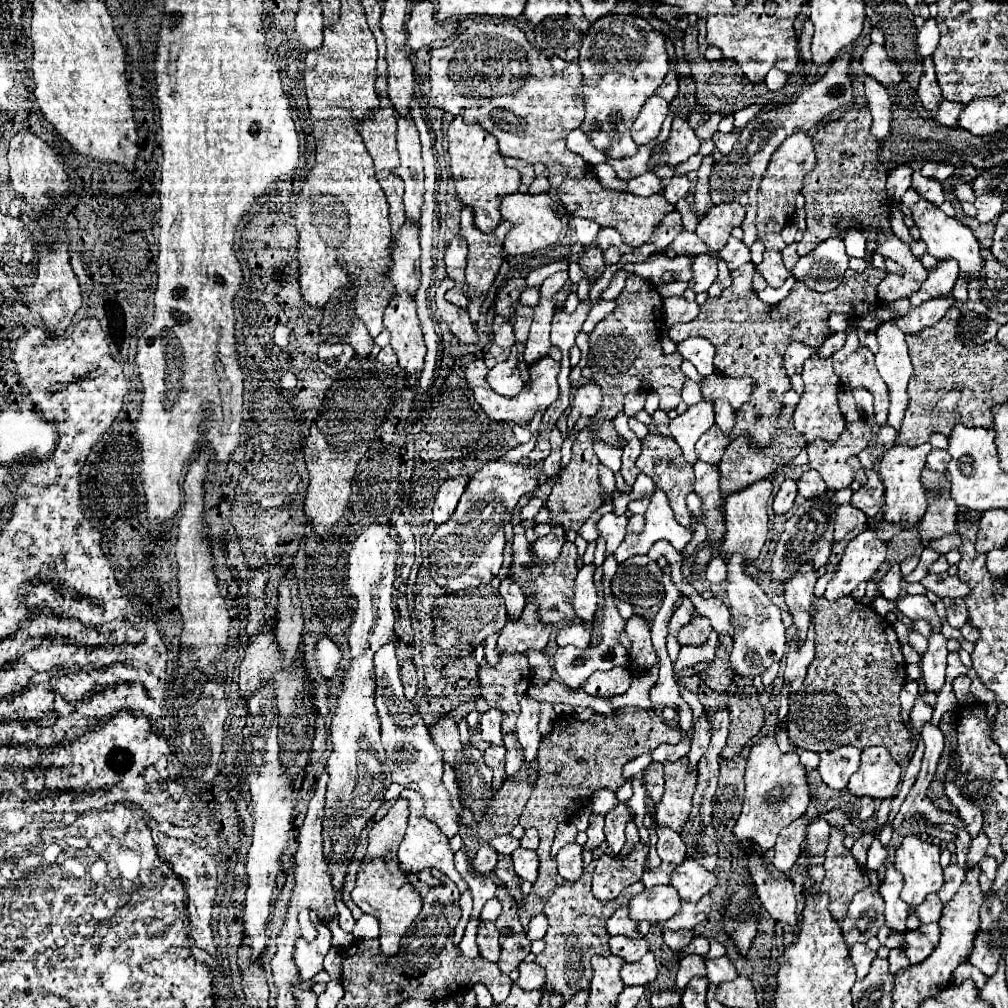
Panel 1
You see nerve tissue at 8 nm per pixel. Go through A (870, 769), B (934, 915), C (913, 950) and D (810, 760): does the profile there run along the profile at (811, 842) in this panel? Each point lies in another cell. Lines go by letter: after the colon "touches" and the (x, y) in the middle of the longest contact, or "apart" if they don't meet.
A: apart
B: apart
C: apart
D: apart

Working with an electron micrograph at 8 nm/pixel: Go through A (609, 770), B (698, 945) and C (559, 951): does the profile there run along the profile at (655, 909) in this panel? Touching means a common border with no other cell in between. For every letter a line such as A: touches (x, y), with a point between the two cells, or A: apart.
A: apart
B: apart
C: touches (634, 895)

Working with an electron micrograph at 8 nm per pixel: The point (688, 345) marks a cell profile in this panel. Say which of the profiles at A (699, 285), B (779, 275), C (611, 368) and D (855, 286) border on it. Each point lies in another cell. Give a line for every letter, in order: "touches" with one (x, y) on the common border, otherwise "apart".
A: apart
B: apart
C: touches (681, 354)
D: touches (709, 341)

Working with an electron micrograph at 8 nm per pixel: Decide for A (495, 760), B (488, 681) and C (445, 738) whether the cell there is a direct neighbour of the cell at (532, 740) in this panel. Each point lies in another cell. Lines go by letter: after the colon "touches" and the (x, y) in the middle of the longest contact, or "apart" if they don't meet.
A: apart
B: touches (518, 714)
C: apart

